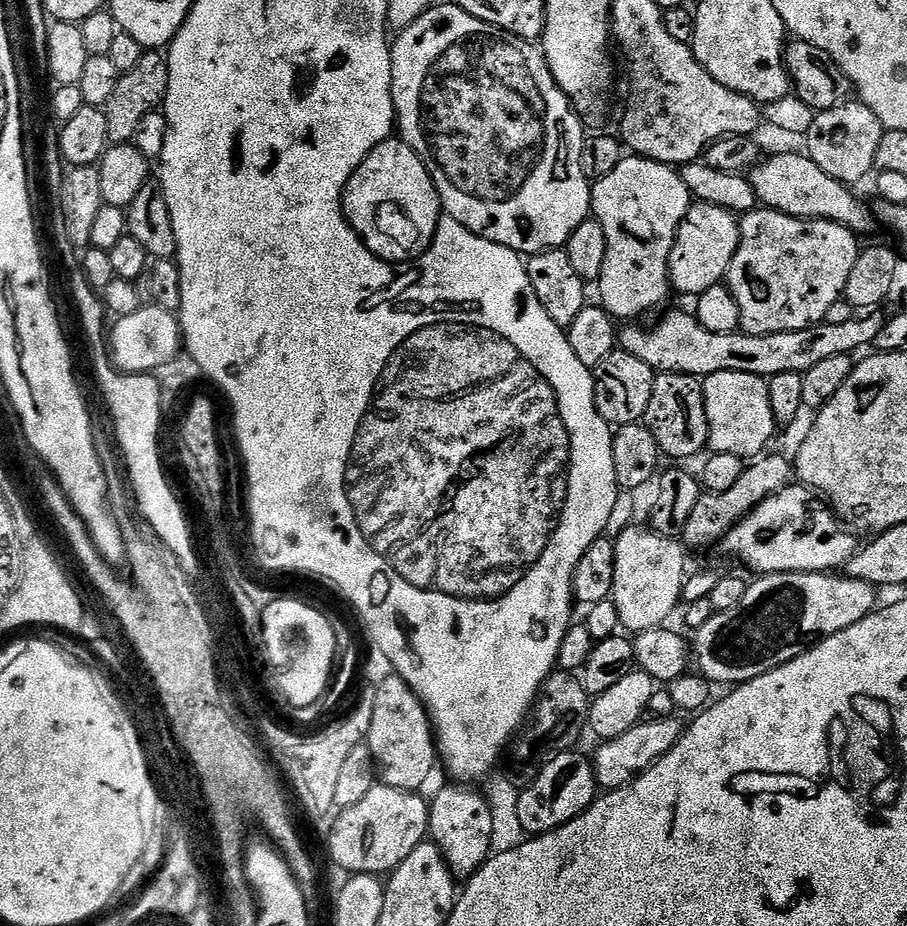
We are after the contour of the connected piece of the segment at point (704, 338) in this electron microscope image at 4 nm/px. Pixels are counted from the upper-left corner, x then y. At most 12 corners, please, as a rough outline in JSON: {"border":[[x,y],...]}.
{"border":[[691,311],[618,344],[657,373],[803,374],[875,345],[883,311],[797,332],[714,334]]}

